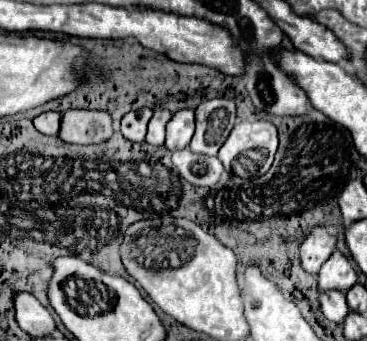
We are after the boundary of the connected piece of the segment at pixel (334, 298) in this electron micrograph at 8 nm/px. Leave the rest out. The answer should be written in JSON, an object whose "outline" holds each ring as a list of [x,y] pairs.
{"outline":[[[341,291],[321,293],[321,311],[329,321],[341,325],[343,317],[347,317],[347,313],[349,313],[349,305],[345,301],[345,295]]]}

